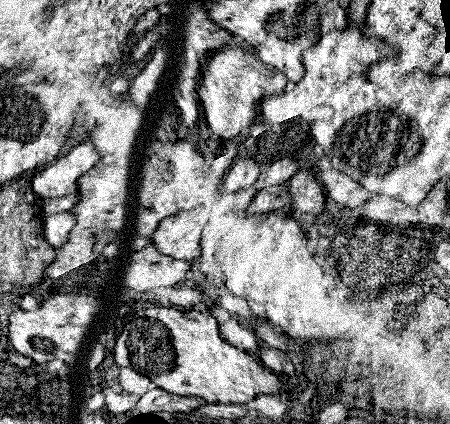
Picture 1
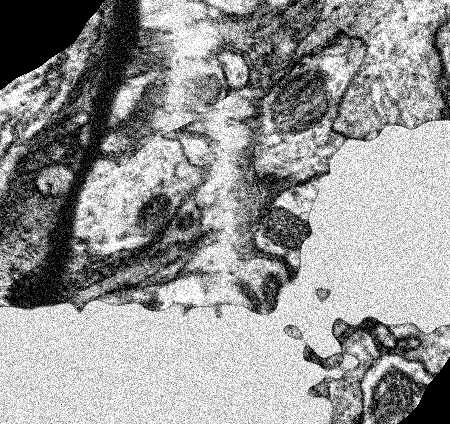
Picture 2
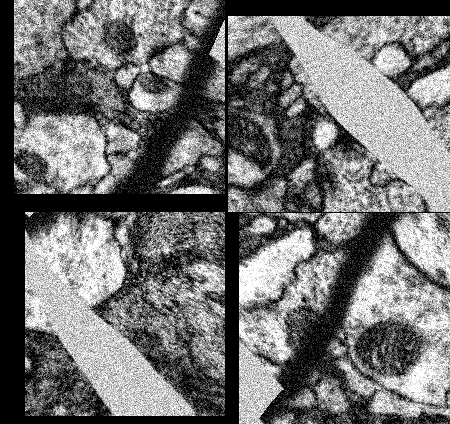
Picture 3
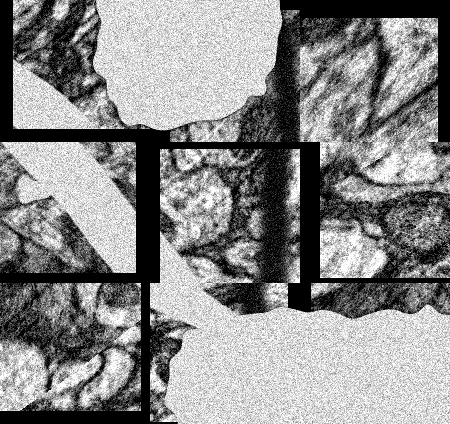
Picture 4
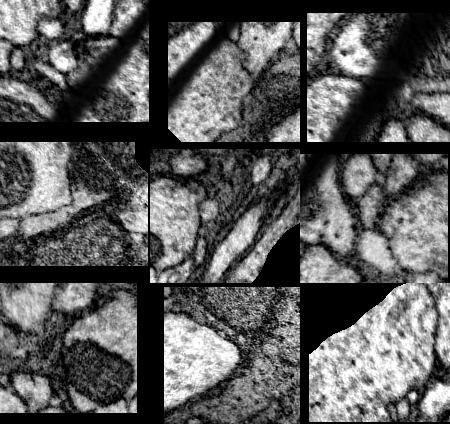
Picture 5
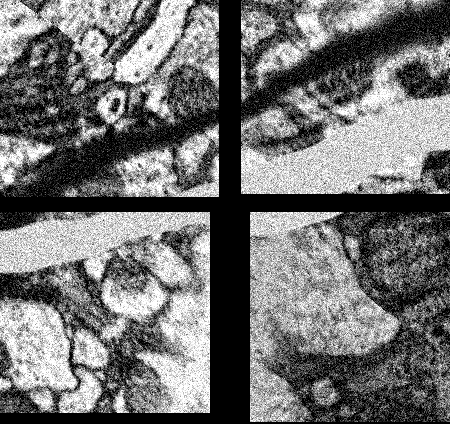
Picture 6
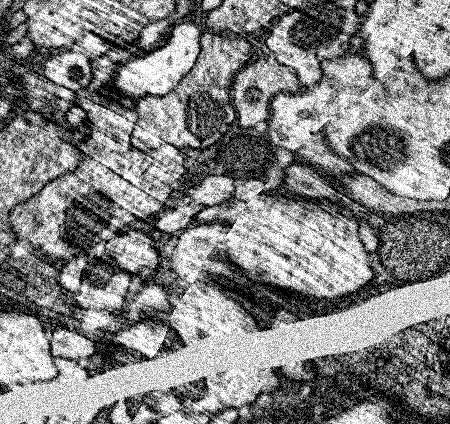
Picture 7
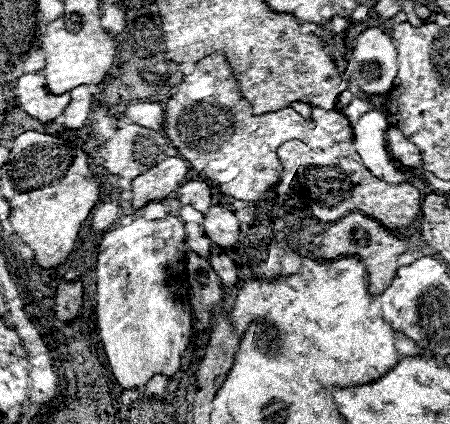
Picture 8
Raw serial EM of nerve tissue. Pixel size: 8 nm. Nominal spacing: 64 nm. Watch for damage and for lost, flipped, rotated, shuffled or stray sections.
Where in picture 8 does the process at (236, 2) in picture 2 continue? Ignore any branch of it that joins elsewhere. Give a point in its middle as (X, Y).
(78, 49)

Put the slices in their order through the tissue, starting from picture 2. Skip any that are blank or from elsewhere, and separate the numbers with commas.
2, 8, 4, 7, 6, 3, 5, 1

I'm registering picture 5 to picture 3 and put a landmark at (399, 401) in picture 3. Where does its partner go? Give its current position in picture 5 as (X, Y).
(37, 222)

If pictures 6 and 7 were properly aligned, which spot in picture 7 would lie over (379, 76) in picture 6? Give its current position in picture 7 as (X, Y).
(422, 151)

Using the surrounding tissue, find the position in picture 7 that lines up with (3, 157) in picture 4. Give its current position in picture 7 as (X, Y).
(30, 129)

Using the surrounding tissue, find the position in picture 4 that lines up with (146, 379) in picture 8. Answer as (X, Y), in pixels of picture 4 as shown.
(374, 239)

